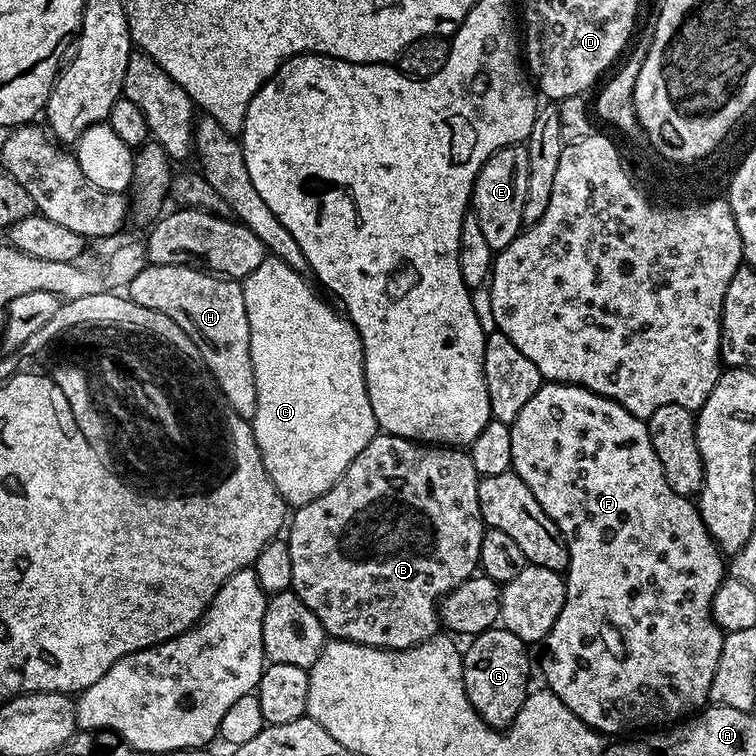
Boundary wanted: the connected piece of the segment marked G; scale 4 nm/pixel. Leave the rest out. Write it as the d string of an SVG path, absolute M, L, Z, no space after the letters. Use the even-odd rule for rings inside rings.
M503 626L488 628L482 634L471 637L463 649L464 665L462 666L462 682L466 686L466 698L470 698L470 706L491 728L506 730L514 722L518 710L526 702L530 685L528 685L528 671L534 668L534 664L528 661L529 645L524 643L518 634L510 634L510 630Z

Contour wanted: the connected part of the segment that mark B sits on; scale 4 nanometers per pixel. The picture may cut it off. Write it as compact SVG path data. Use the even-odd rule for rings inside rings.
M377 434L374 439L366 446L366 450L362 450L362 454L358 454L358 458L354 458L354 462L350 462L350 466L346 466L346 470L342 474L342 478L338 478L338 482L334 482L334 486L330 486L330 490L326 490L326 494L322 494L318 498L314 498L310 502L299 505L295 509L296 512L291 513L290 523L286 528L286 539L288 549L290 550L290 559L294 565L294 578L292 579L291 591L298 594L298 598L302 598L302 602L306 602L306 606L310 606L310 610L314 610L314 614L318 618L318 622L322 622L325 633L329 637L337 640L349 640L350 642L358 642L366 646L374 646L375 648L389 648L390 650L402 650L410 646L418 646L422 642L426 642L431 636L437 635L438 629L441 627L439 603L447 596L448 592L454 590L463 580L470 579L477 571L480 562L480 551L482 550L482 538L484 537L485 522L482 518L482 510L478 506L478 482L480 475L474 470L474 462L468 456L467 451L461 450L456 446L433 446L431 444L422 444L414 440L407 440L405 436L390 436L387 434Z

